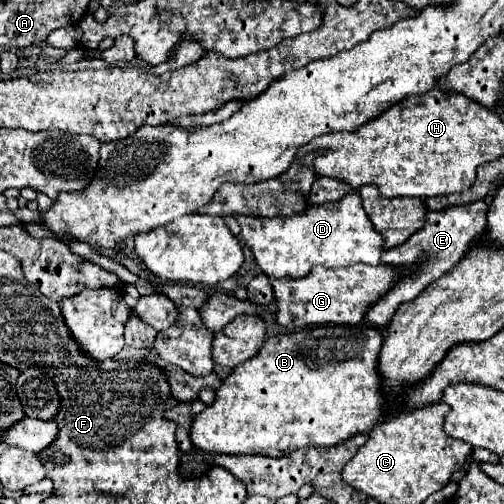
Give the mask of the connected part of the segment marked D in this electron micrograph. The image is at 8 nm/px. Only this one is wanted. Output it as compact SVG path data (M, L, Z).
M358 194L342 196L338 202L322 206L306 206L302 214L294 216L236 216L242 232L242 240L248 242L250 250L262 272L274 280L282 278L302 278L314 266L340 268L358 262L378 266L382 256L382 236L374 230L370 218L362 208L362 198Z

